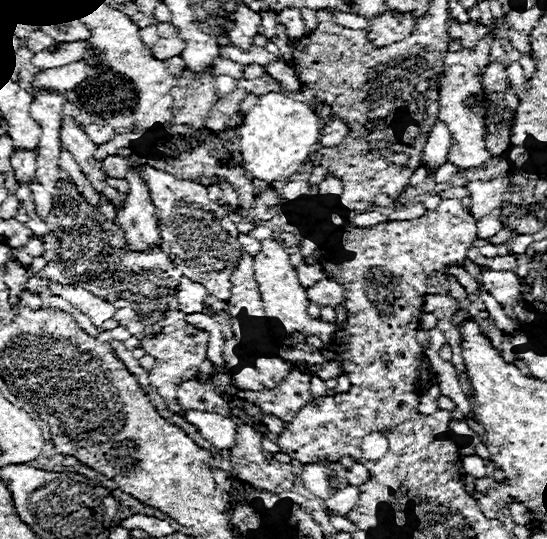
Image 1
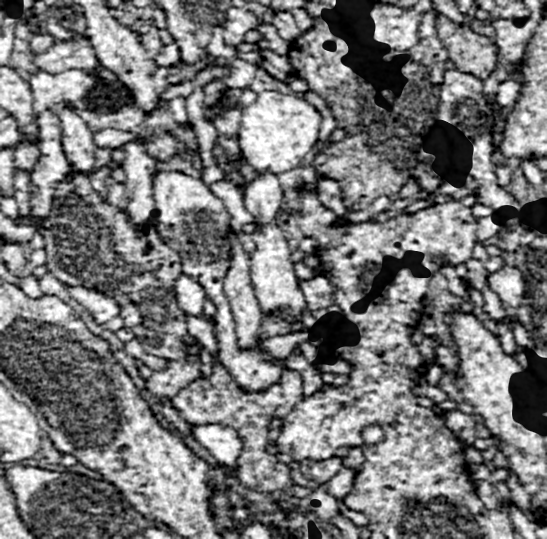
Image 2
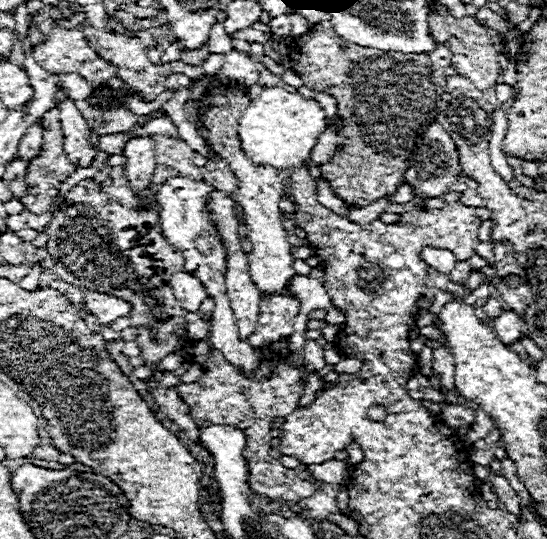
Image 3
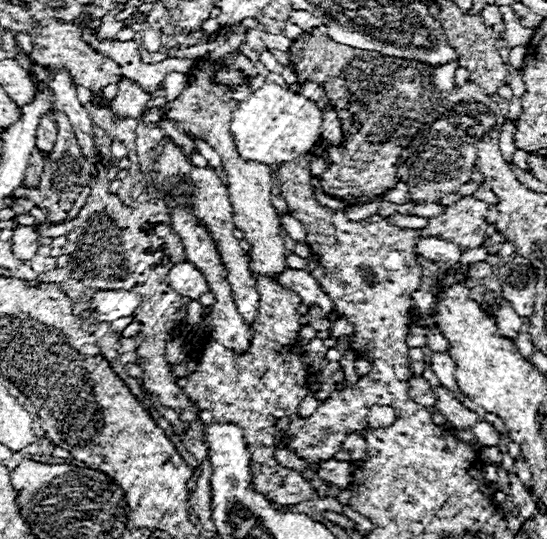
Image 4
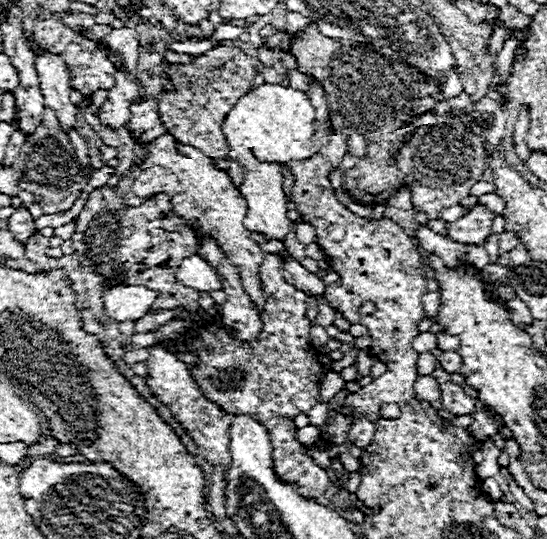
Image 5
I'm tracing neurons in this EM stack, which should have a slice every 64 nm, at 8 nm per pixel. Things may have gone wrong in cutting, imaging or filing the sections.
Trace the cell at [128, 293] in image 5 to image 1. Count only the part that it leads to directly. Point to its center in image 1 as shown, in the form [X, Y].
[99, 310]

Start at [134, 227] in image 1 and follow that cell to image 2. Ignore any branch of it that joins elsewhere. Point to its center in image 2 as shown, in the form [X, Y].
[139, 167]

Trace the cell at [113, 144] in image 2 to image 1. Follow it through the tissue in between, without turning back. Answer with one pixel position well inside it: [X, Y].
[99, 134]

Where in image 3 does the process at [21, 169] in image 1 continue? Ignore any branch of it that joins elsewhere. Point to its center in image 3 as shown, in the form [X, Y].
[31, 143]

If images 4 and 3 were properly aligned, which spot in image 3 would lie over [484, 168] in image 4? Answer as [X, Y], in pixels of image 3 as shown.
[477, 173]

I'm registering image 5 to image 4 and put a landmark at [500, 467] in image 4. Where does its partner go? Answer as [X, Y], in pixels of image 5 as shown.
[492, 452]

